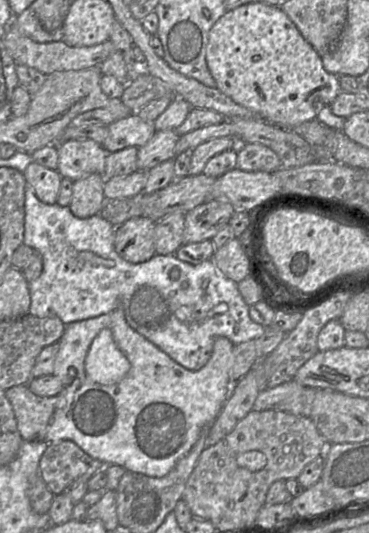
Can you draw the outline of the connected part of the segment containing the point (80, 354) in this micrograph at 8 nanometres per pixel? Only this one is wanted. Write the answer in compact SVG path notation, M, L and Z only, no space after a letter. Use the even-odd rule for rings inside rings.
M116 302L116 308L106 314L66 325L58 343L59 351L52 374L62 382L63 389L56 395L59 398L58 407L46 431L45 441L56 443L71 440L105 465L117 464L126 470L151 477L167 475L204 432L207 437L207 429L232 393L230 369L233 365L234 344L228 338L217 337L207 363L199 370L188 370L127 323L121 302ZM104 328L112 331L115 344L125 354L131 365L127 374L112 385L93 382L85 371L85 359L90 345ZM69 368L76 370L76 376L69 375Z

